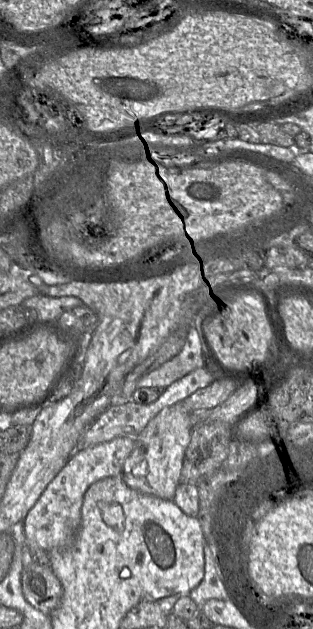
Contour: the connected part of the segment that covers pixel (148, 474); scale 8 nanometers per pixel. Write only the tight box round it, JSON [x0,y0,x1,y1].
[122,402,192,500]

